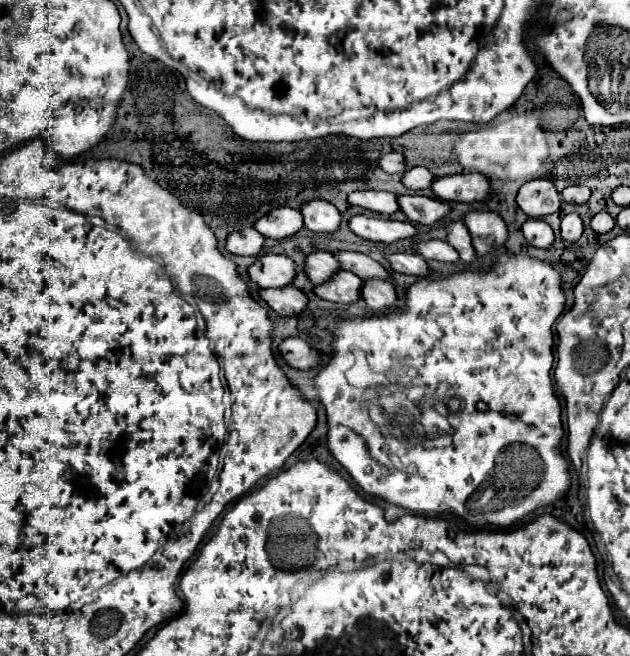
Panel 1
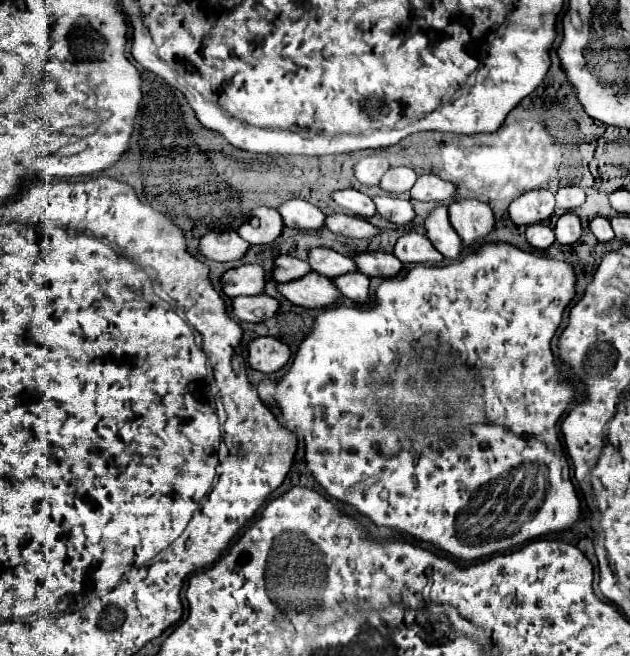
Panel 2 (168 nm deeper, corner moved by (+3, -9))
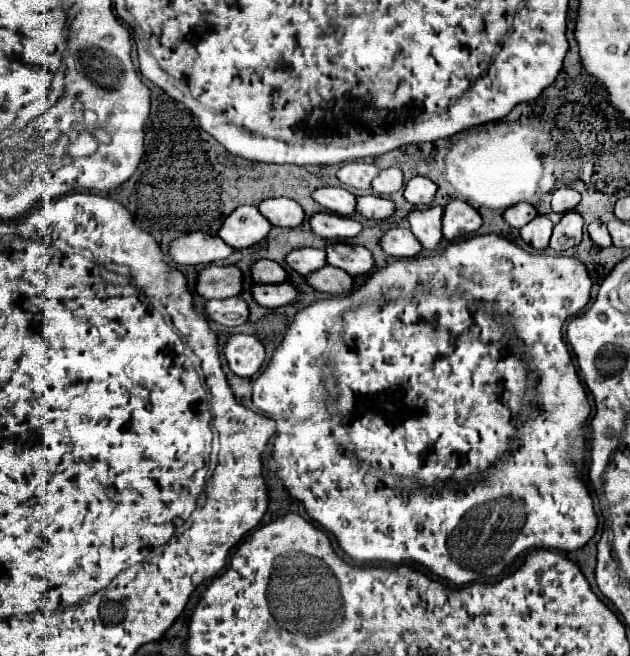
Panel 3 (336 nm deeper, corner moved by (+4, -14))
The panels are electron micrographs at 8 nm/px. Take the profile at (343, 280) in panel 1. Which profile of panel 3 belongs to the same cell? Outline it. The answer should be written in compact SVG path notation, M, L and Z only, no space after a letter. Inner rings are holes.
M281 282L281 284L253 284L251 296L253 296L253 300L259 306L265 306L265 308L285 306L287 302L293 302L297 298L295 286L291 286L289 282Z

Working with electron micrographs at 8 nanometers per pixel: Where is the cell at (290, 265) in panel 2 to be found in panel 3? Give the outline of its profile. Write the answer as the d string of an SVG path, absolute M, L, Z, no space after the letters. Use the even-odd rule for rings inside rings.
M257 260L255 264L251 264L249 272L251 272L251 278L259 284L279 284L287 280L283 266L271 260Z

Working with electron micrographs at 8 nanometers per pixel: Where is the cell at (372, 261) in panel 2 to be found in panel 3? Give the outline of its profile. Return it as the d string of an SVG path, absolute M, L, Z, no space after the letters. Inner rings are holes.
M327 246L325 252L327 252L327 264L345 270L351 276L365 274L365 272L369 272L373 268L371 252L367 248L363 248L363 246L351 246L351 252L347 256L337 254L333 250L333 246Z

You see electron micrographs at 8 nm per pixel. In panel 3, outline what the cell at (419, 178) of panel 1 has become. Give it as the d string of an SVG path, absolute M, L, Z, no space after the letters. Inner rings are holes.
M387 168L387 170L381 170L373 182L371 182L371 188L377 192L377 194L393 194L397 190L403 188L403 174L399 168Z

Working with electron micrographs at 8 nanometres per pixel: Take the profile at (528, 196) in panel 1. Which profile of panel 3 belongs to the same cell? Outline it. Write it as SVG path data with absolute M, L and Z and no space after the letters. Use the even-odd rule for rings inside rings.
M527 202L515 204L515 206L511 206L511 208L507 208L507 210L503 212L505 222L507 222L509 226L513 226L513 228L521 228L521 226L529 224L535 216L537 216L537 210L535 210L531 204L527 204Z

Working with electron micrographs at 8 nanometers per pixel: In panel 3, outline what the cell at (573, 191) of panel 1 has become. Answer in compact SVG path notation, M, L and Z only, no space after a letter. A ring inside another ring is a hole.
M573 188L553 190L553 212L565 214L565 212L573 210L579 202L581 202L581 194L577 190L573 190Z

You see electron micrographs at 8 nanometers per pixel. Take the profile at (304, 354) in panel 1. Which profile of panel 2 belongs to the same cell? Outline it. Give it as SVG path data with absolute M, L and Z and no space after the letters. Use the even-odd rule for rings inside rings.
M258 337L248 345L248 361L262 373L276 373L290 361L290 349L276 337Z

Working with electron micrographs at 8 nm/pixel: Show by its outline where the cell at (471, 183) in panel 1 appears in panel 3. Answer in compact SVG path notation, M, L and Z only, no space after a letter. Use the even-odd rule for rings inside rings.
M415 176L415 178L411 178L411 180L405 184L403 196L405 196L407 202L411 202L411 204L417 206L417 204L427 204L427 202L431 202L433 196L435 196L435 192L437 192L437 186L435 186L429 178L425 178L425 176Z

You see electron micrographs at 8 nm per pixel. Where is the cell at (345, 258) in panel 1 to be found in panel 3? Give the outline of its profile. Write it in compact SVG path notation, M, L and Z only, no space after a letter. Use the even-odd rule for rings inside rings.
M297 248L291 250L285 256L285 262L289 268L293 268L295 272L299 272L301 276L307 276L311 270L317 270L319 266L325 266L325 250L317 250L317 248Z

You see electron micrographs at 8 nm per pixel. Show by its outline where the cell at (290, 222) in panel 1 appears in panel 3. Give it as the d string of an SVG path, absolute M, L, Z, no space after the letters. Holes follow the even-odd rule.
M255 206L235 208L219 228L219 238L231 248L247 248L263 240L271 230L271 222Z

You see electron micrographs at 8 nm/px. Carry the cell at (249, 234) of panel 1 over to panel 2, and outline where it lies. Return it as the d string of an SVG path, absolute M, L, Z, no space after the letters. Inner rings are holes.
M234 231L230 233L208 233L200 239L200 253L212 261L236 261L248 251L248 243Z

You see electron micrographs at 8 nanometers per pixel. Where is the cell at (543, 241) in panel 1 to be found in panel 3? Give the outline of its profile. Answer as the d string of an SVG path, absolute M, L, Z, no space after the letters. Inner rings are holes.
M537 216L535 220L531 220L527 226L523 226L519 230L521 238L531 244L535 250L545 250L549 246L549 238L551 238L551 230L553 230L553 222L547 216Z

